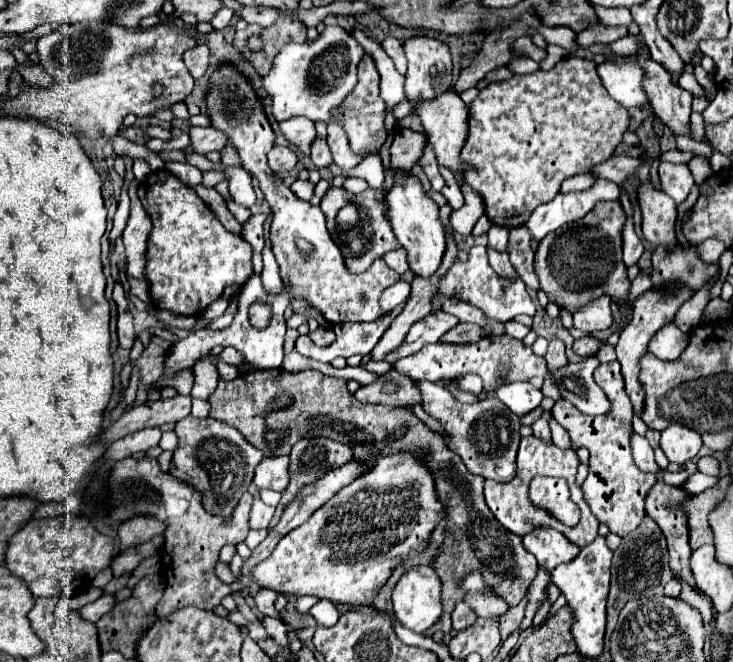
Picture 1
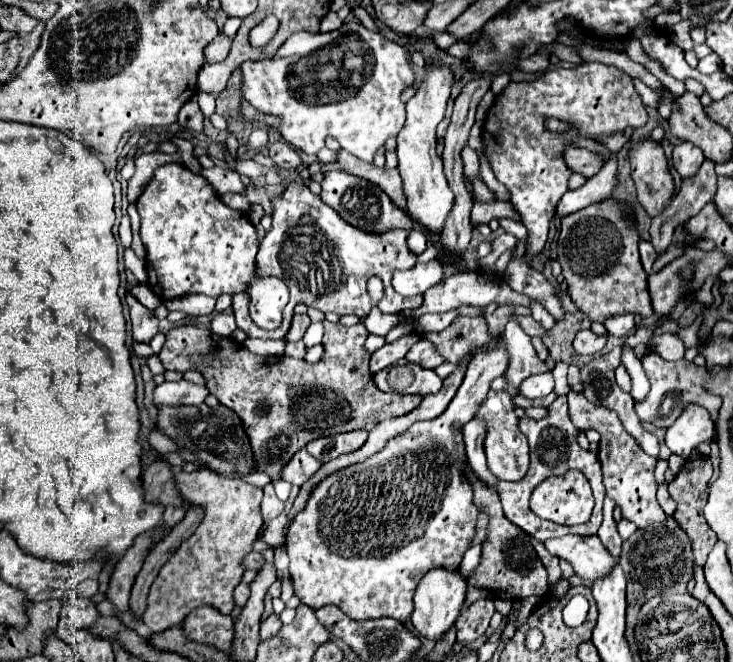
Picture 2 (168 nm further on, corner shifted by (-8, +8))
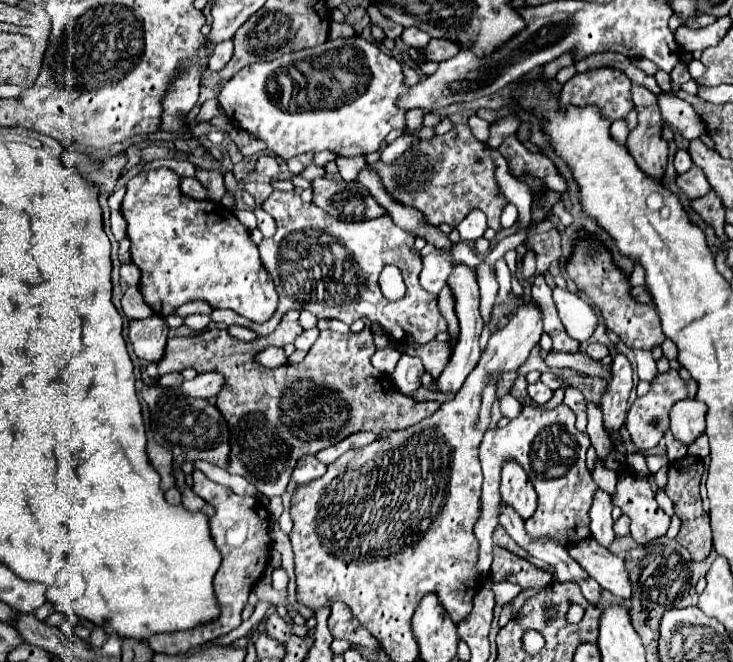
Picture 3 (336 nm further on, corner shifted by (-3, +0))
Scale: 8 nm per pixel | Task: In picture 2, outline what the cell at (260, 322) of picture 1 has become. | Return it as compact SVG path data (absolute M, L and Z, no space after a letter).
M164 164L156 168L154 178L146 184L144 192L136 200L136 208L142 218L140 236L146 248L148 264L148 286L162 300L180 298L186 294L204 294L218 298L220 294L238 294L248 290L250 294L250 316L260 328L274 330L282 322L282 310L288 304L288 288L278 278L256 278L256 252L258 236L246 214L228 208L214 192L214 188L192 174L182 164Z

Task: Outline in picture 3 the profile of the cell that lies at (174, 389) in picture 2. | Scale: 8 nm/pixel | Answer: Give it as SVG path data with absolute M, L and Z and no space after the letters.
M203 372L203 374L197 374L193 380L189 382L183 382L181 388L185 390L187 396L193 396L193 398L213 398L221 392L225 384L225 378L217 372Z

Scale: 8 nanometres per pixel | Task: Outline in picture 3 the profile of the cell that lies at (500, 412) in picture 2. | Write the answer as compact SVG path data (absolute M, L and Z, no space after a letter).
M509 460L501 470L501 496L507 506L511 506L523 520L531 518L537 510L537 492L529 482L525 470Z

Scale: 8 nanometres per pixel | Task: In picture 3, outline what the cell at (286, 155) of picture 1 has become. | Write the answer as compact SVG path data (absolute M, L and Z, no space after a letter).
M261 154L257 164L255 164L255 170L259 174L269 176L269 178L277 178L279 176L279 164L277 164L275 156L271 156L271 154Z

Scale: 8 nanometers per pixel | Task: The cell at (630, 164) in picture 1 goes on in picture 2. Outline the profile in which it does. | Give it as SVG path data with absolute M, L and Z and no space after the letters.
M568 148L566 150L566 164L574 170L584 174L586 178L594 176L602 166L604 166L604 158L596 152L590 152L586 148Z

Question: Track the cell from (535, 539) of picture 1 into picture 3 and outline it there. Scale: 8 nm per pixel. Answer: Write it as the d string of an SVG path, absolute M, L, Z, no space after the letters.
M585 538L569 546L569 554L581 564L581 568L593 580L601 584L601 588L625 600L631 598L631 580L623 558L611 554L607 548L599 546L593 538Z

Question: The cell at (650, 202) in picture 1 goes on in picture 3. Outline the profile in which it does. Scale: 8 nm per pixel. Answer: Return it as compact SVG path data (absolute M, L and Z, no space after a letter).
M633 84L631 96L639 124L629 132L627 148L645 174L661 178L667 166L667 142L661 138L663 118L657 106L657 94L649 92L645 86Z

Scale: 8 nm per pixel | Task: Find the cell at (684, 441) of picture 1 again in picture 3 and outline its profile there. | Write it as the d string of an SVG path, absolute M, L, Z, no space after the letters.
M681 400L671 408L671 432L677 440L691 444L705 432L707 406L699 400Z

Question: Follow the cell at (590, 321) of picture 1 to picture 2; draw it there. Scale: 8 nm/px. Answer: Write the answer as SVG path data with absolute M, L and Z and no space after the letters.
M620 314L620 316L610 316L602 322L612 336L628 336L632 334L634 328L634 316L632 314Z

